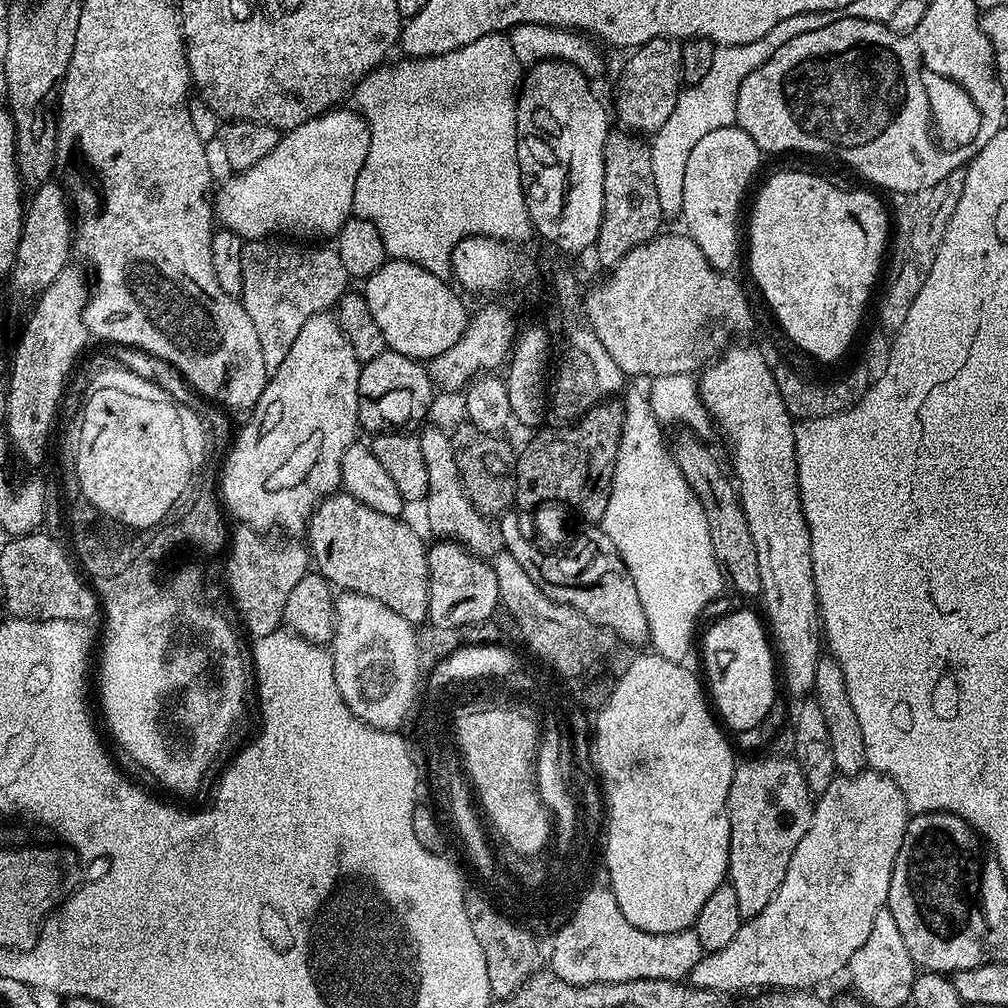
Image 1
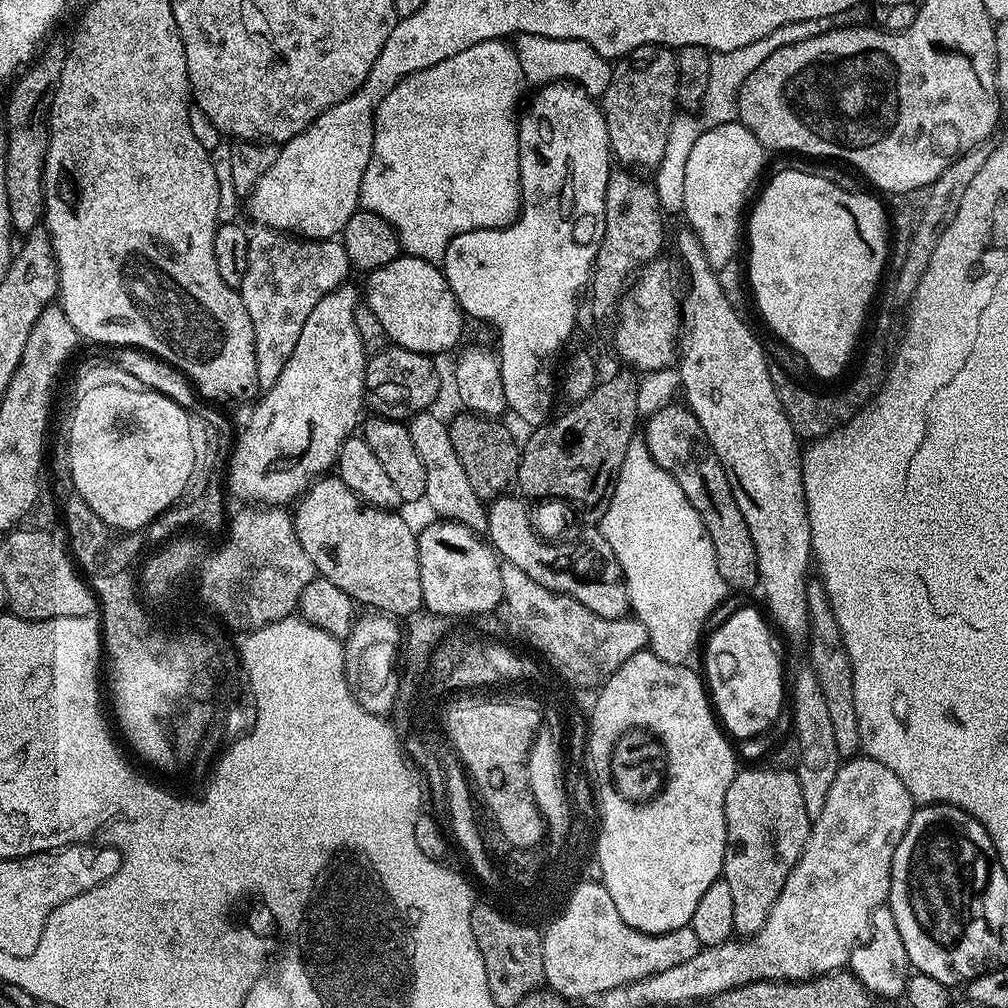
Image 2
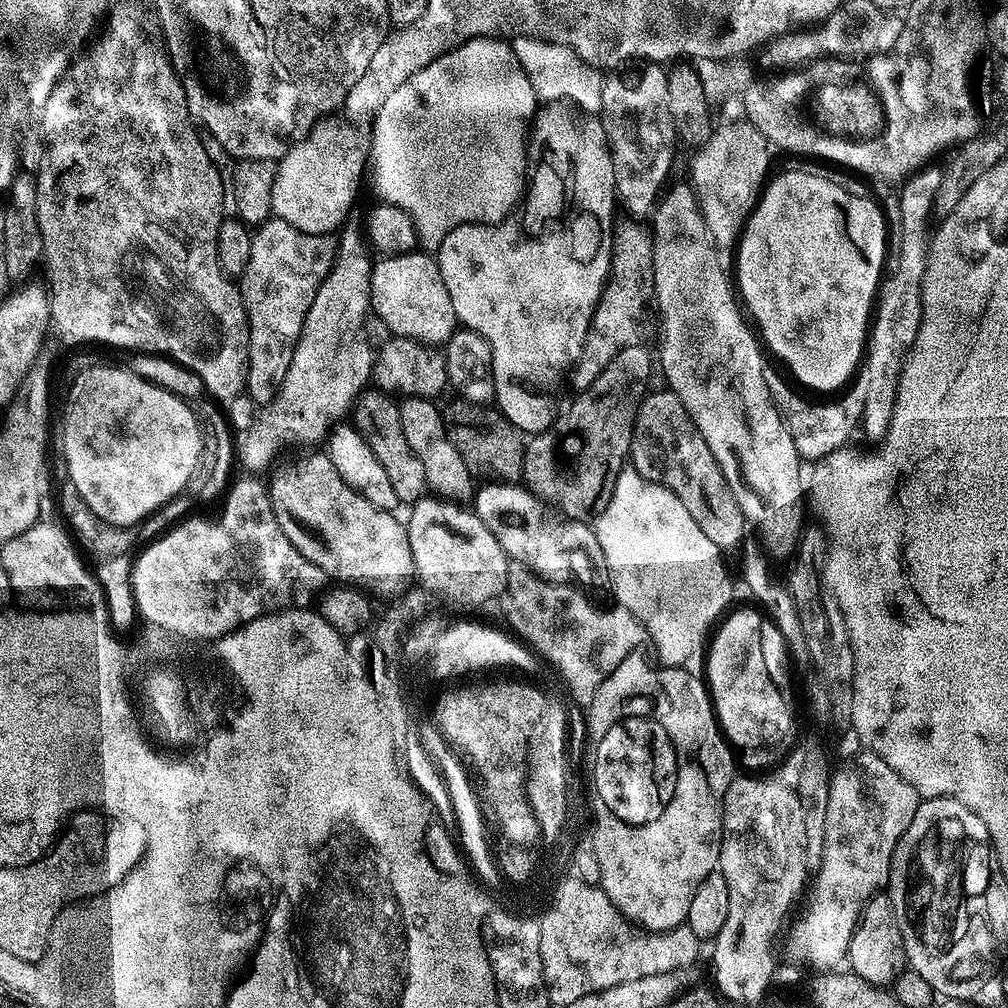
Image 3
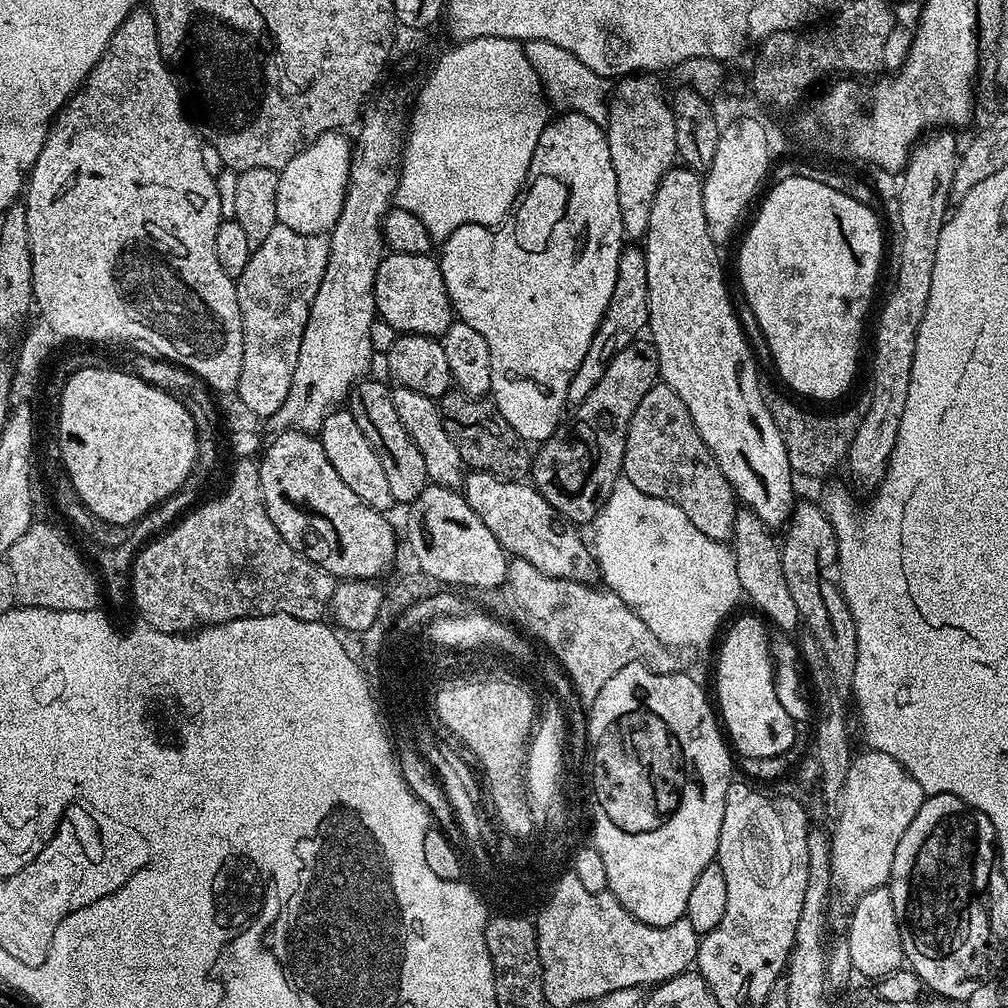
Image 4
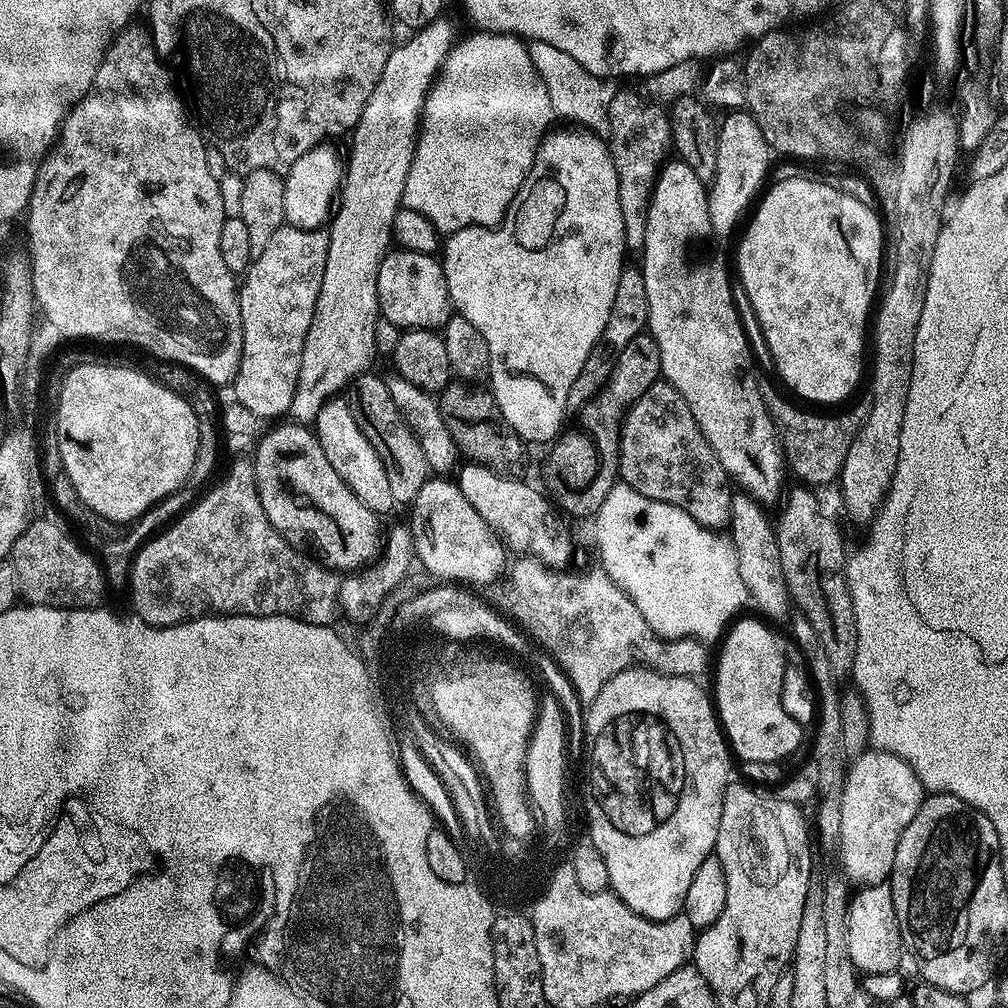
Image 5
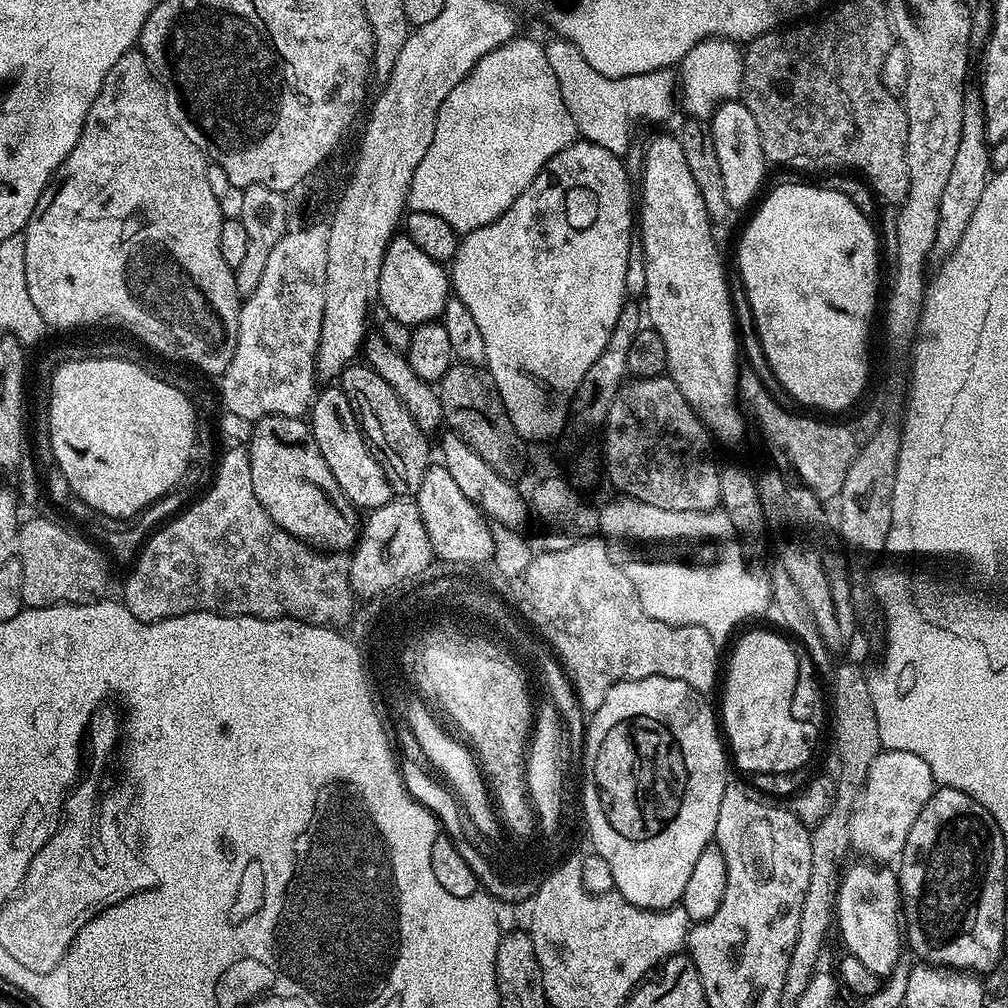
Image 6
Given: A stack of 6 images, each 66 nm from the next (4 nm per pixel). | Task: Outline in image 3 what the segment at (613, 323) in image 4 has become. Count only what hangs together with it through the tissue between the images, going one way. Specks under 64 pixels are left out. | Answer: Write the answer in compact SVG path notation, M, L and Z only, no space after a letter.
M625 218L620 224L615 225L612 233L612 261L608 270L608 280L604 283L602 294L596 303L596 309L592 315L592 325L588 327L588 333L584 339L584 349L579 360L575 361L574 367L570 372L570 384L576 387L577 393L585 392L594 382L594 378L598 378L598 374L602 374L602 370L606 370L609 362L628 347L635 339L636 326L640 322L640 315L644 312L644 307L654 296L654 254L652 253L652 234L647 227L644 228L642 223L632 218Z

